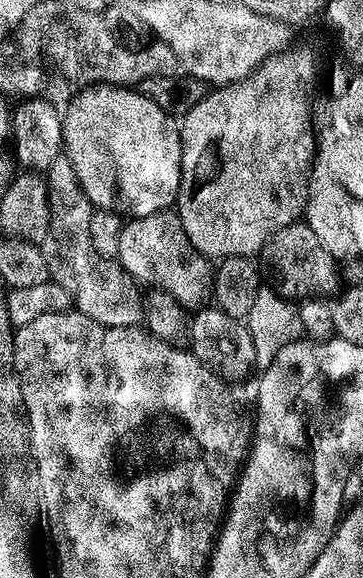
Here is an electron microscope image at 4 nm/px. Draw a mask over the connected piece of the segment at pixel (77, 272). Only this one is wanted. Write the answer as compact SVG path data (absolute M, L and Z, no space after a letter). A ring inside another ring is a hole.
M62 156L43 172L45 198L49 202L49 227L40 242L52 281L67 288L72 305L91 320L104 326L137 326L144 323L146 303L142 287L116 257L106 256L93 246L89 221L95 209L83 192L69 159ZM141 289L141 290L140 290Z

